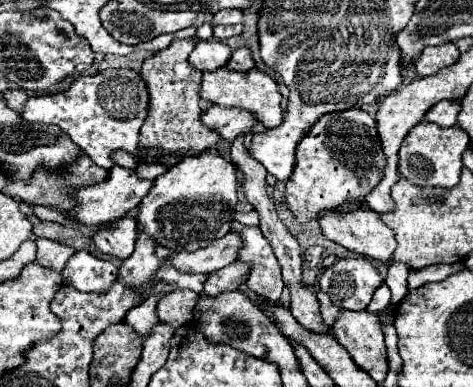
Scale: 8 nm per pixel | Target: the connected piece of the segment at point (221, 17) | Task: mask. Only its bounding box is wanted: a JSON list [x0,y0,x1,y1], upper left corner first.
[213,10,243,26]

